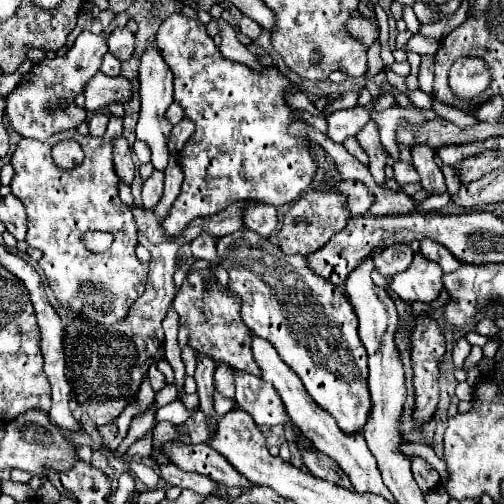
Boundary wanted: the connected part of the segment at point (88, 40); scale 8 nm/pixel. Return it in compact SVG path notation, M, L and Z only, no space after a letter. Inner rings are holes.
M82 31L74 43L74 47L64 55L56 59L44 59L40 65L30 69L30 75L6 97L6 109L4 115L8 123L12 123L12 129L20 133L22 137L30 139L48 139L54 133L76 129L80 123L86 121L86 111L76 107L74 99L82 91L82 87L88 83L88 79L98 73L102 59L108 51L108 43L102 35L94 35L90 31ZM60 99L68 101L66 109L52 109Z

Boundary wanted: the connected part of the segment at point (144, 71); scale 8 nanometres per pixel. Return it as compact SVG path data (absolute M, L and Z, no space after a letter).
M152 43L152 45L148 45L148 49L140 61L140 103L142 103L142 109L140 109L140 119L136 125L136 139L148 143L148 147L152 151L150 163L154 165L154 169L160 169L160 171L166 169L168 157L170 157L168 141L170 141L172 123L168 121L166 111L172 105L172 101L174 101L172 99L172 71L164 63L158 47Z

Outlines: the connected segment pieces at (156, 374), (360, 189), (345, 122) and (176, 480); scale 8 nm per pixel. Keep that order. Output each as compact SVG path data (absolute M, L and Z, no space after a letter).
M152 365L150 367L150 371L148 371L148 379L150 379L150 385L152 385L152 389L154 389L154 393L158 393L164 385L166 385L166 379L164 379L164 375Z
M340 181L336 185L336 189L346 195L348 209L350 209L352 217L366 215L370 211L370 207L374 203L374 195L372 195L372 191L368 191L368 187L364 187L364 183L360 183L360 181Z
M374 103L362 107L356 105L350 111L336 111L332 115L326 117L328 123L328 137L334 143L342 143L346 137L350 135L358 135L358 131L370 121L370 111L372 111Z
M172 463L160 465L160 475L162 475L162 479L170 481L172 485L182 487L182 489L192 489L200 495L210 495L210 491L214 491L214 487L216 487L216 483L212 479L195 472L183 471Z

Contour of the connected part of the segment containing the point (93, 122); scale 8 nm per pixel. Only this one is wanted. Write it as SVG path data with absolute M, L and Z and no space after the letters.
M94 113L88 119L88 127L90 127L92 137L102 137L106 133L106 125L108 125L108 115L106 113Z

